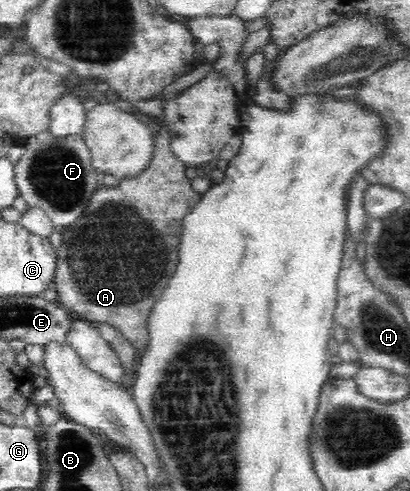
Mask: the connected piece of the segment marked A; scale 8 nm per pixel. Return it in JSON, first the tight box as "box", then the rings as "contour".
{"box":[52,108,203,351],"contour":[[[128,108],[128,110],[130,113],[134,114],[140,122],[148,127],[152,127],[152,130],[154,130],[156,139],[154,157],[148,164],[148,167],[138,177],[121,179],[116,186],[99,187],[99,189],[94,192],[94,195],[92,195],[91,202],[89,203],[86,214],[83,215],[82,219],[77,219],[76,224],[61,231],[63,240],[59,247],[59,251],[57,252],[57,268],[52,287],[56,288],[56,291],[58,292],[58,303],[64,305],[68,311],[76,311],[76,313],[79,313],[81,319],[86,319],[91,323],[96,321],[113,325],[113,327],[115,327],[132,344],[132,346],[137,350],[144,351],[149,343],[148,318],[151,309],[160,297],[162,297],[162,294],[164,293],[168,282],[172,279],[172,275],[174,275],[179,262],[179,245],[183,230],[183,219],[192,211],[192,208],[200,201],[203,194],[194,191],[194,188],[191,186],[191,180],[184,174],[184,171],[186,171],[184,163],[172,153],[169,138],[170,135],[167,133],[167,128],[163,122],[163,118],[153,118],[150,117],[150,115],[144,115],[144,113],[140,113],[134,108]]]}

